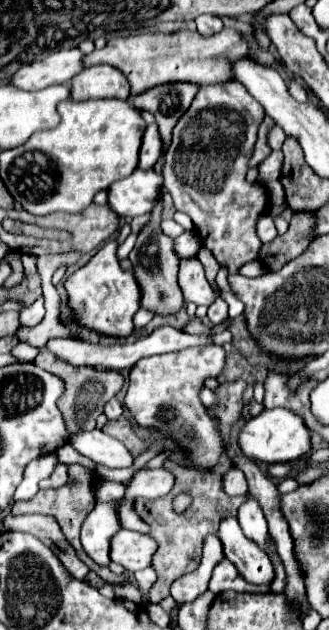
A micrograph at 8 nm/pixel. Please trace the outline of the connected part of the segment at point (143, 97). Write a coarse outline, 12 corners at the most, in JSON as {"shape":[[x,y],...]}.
{"shape":[[175,82],[155,86],[133,98],[149,110],[161,130],[163,150],[157,174],[173,128],[191,106],[199,86]]}

